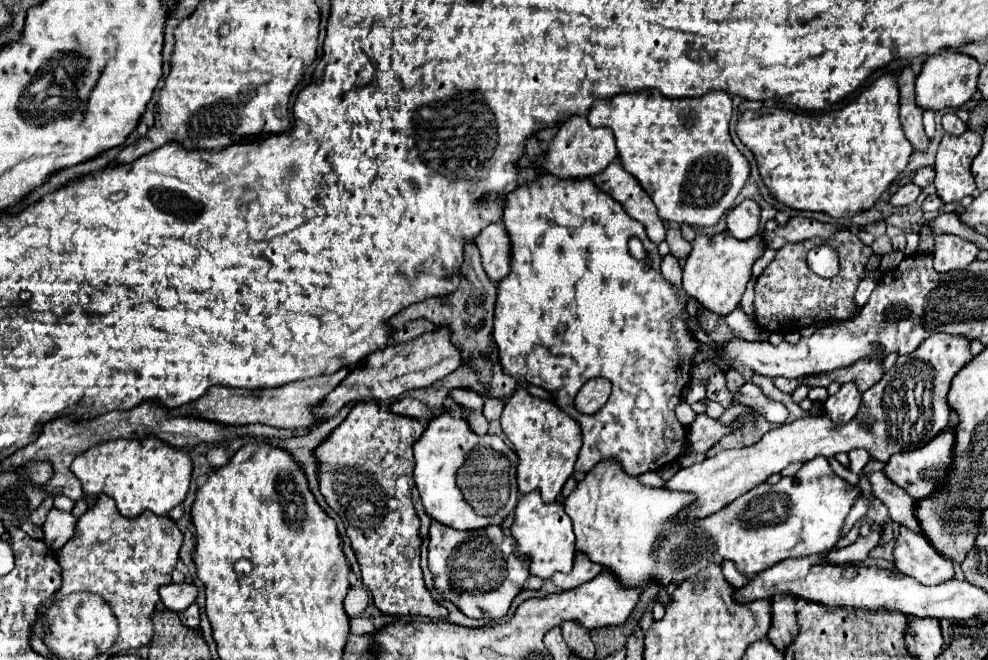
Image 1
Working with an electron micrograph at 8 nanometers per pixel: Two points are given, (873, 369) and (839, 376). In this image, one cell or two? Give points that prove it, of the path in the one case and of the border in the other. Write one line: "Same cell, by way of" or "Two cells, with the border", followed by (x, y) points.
Same cell, by way of (856, 369)

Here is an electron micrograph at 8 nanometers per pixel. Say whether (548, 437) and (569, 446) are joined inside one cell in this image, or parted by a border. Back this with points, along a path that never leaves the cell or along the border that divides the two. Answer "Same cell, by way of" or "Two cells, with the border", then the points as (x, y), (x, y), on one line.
Same cell, by way of (556, 444)

